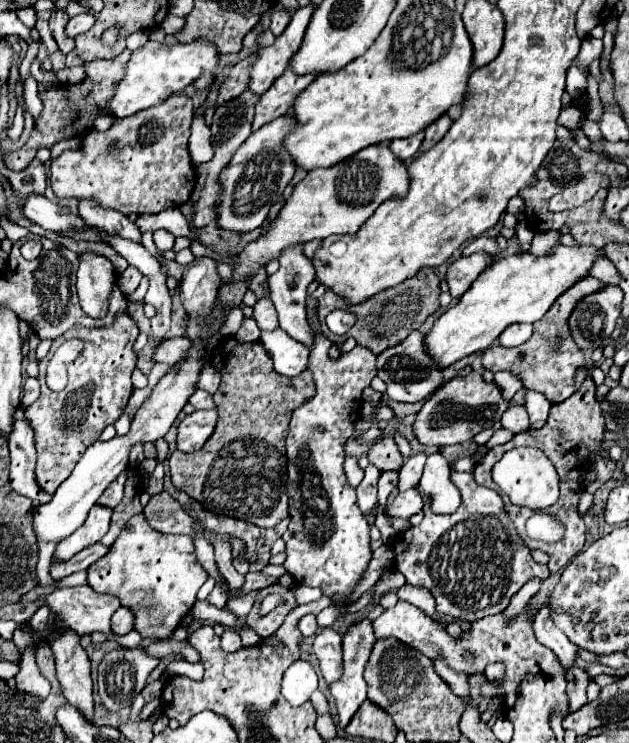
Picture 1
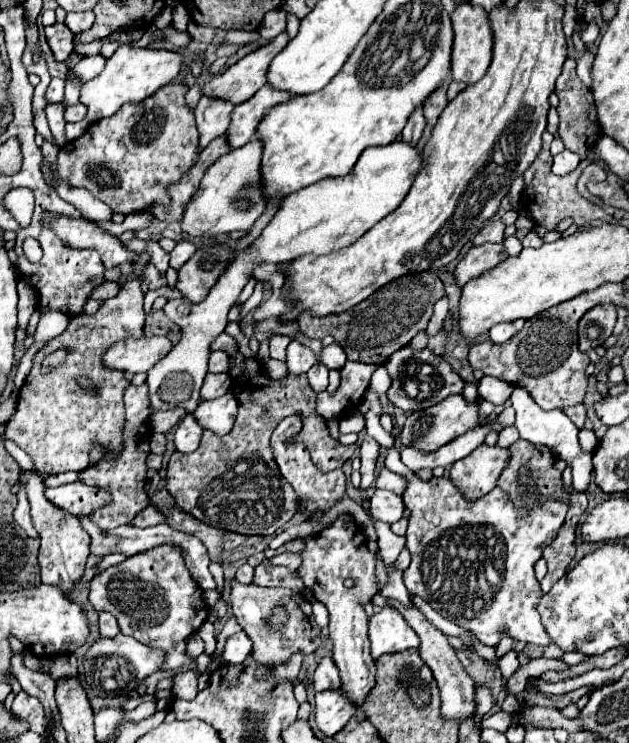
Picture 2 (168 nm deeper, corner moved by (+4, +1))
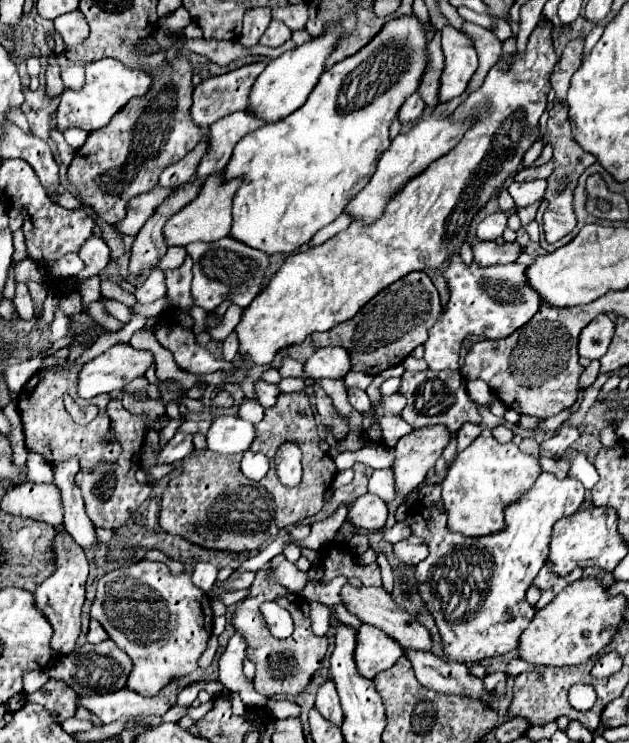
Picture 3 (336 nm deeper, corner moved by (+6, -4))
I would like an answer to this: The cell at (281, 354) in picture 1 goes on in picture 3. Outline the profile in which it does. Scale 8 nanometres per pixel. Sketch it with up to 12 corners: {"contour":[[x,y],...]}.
{"contour":[[318,348],[306,362],[308,378],[344,378],[344,348]]}

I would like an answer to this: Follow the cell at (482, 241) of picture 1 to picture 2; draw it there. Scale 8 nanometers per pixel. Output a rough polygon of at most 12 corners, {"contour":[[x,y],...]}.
{"contour":[[490,221],[474,237],[474,245],[502,243],[506,225]]}

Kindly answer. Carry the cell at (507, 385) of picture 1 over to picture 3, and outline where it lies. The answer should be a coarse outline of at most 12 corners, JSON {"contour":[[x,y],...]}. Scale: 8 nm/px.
{"contour":[[486,428],[442,482],[448,528],[486,536],[538,478],[538,458]]}

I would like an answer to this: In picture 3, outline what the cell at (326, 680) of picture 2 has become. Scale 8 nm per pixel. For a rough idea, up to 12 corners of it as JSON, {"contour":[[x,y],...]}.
{"contour":[[332,680],[316,692],[316,708],[324,718],[342,724],[342,708]]}

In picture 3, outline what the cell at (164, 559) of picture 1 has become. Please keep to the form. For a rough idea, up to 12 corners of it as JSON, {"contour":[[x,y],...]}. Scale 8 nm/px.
{"contour":[[164,562],[98,580],[90,616],[156,696],[198,668],[206,592]]}

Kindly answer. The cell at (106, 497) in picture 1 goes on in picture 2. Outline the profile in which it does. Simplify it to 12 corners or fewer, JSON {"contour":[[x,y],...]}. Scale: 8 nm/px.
{"contour":[[74,481],[44,497],[72,513],[90,515],[108,503],[106,491]]}

